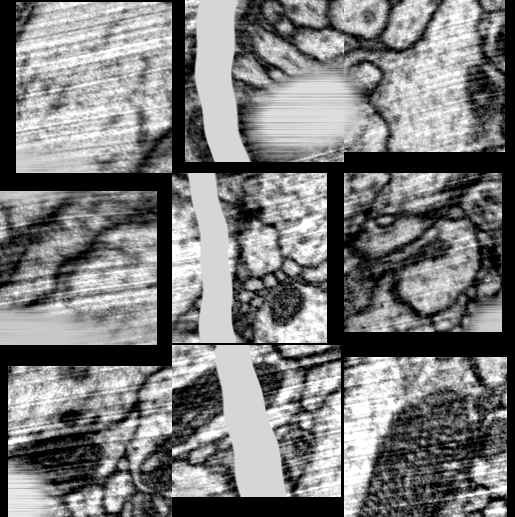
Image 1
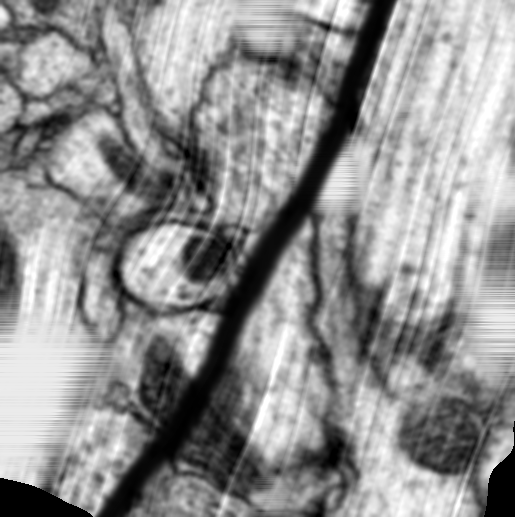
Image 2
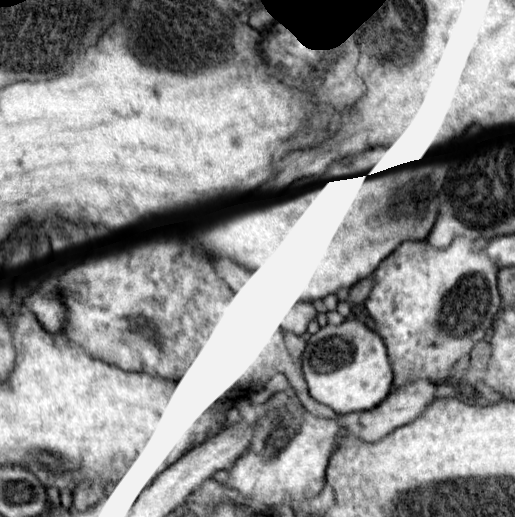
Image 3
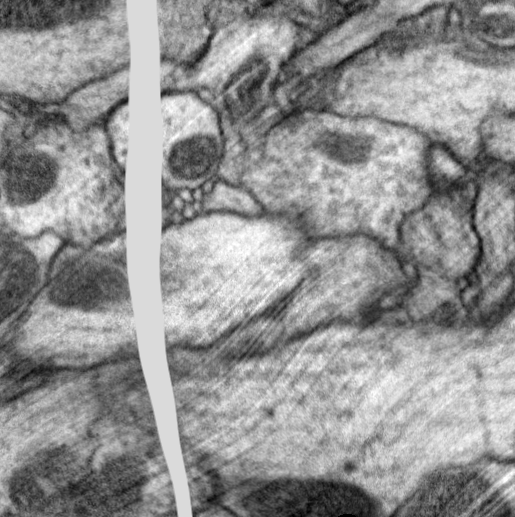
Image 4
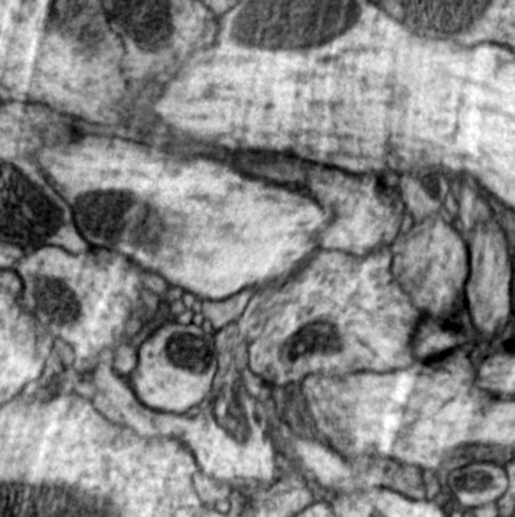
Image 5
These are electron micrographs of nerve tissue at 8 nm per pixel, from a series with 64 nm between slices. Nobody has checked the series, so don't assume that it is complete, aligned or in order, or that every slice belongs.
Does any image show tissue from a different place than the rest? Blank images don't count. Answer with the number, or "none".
none

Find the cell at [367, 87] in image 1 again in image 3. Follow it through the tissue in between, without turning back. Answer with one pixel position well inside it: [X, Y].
[51, 312]

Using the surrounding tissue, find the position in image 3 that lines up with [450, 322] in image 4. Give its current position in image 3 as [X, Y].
[58, 214]

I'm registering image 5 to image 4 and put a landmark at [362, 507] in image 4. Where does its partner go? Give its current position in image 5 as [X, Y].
[340, 18]

